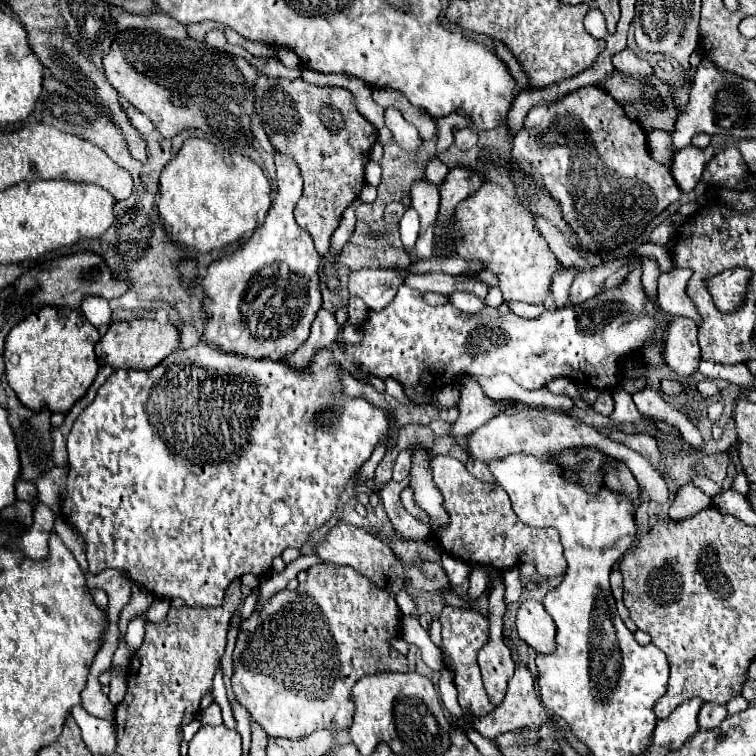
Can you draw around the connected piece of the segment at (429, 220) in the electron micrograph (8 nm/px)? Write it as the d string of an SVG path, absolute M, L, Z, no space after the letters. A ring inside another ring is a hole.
M417 180L411 190L411 206L419 212L421 216L421 234L425 234L427 228L431 228L437 220L439 212L439 186Z

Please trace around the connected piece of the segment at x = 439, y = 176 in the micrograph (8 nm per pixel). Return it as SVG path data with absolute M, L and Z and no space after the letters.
M439 158L429 160L429 164L427 164L427 180L433 180L435 184L441 184L447 174L449 174L447 164L443 164Z

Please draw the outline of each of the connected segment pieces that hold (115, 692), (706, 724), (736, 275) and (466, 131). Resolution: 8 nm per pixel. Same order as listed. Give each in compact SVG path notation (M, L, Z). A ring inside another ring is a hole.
M121 676L121 678L111 678L109 688L111 688L111 692L109 692L109 700L111 700L113 706L117 706L117 704L123 700L123 696L125 696L125 688L127 688L127 684L125 684L125 676Z
M705 702L699 710L699 728L701 730L707 730L707 728L717 728L727 716L727 710L725 706L719 706L719 704L711 704L711 702Z
M735 268L709 280L709 292L721 312L731 312L741 304L749 276L745 268Z
M463 128L455 134L455 146L459 150L469 150L477 144L477 134L471 130L471 128Z

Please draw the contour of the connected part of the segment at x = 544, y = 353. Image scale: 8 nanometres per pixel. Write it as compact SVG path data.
M635 268L625 282L619 288L613 288L605 294L597 294L589 298L583 304L577 306L563 306L553 312L543 312L543 316L535 320L519 318L511 312L501 314L497 308L483 308L477 314L463 314L461 310L453 308L451 304L443 306L429 306L419 290L413 290L405 284L399 286L399 292L395 300L385 306L383 310L375 312L369 310L365 322L363 322L363 340L359 344L343 344L335 342L331 348L323 348L317 352L305 368L297 370L287 364L287 360L255 360L249 356L239 356L239 354L227 354L219 348L211 348L205 342L199 342L193 348L187 350L175 350L171 356L167 356L159 366L143 372L125 372L125 370L115 370L107 382L99 388L95 400L79 414L79 418L73 424L73 430L67 438L67 450L69 450L69 476L67 476L67 492L61 504L61 516L83 536L85 548L87 548L87 562L89 562L89 572L99 574L105 568L115 568L123 570L129 574L129 578L143 586L145 590L153 592L155 596L175 600L181 598L185 606L189 608L217 608L223 604L223 596L227 586L233 580L239 580L243 574L255 574L261 578L271 570L273 558L281 556L285 548L301 548L309 542L315 530L319 530L323 524L331 520L331 516L337 510L337 502L341 492L345 490L347 482L355 478L357 470L363 466L363 462L369 460L373 450L385 440L387 430L389 430L389 420L383 410L375 408L363 398L351 400L349 396L343 396L339 392L339 372L351 372L355 380L363 380L363 384L371 384L371 378L393 378L397 380L403 388L431 388L433 382L445 382L451 384L453 376L497 376L497 374L507 374L511 376L519 386L525 390L537 390L543 388L549 380L553 378L571 378L577 384L585 384L587 388L595 390L611 390L615 384L619 384L621 378L621 364L629 356L637 356L641 352L641 346L649 342L651 338L663 340L663 328L667 326L669 314L663 310L655 310L653 304L645 298L643 288L641 288L641 270Z

